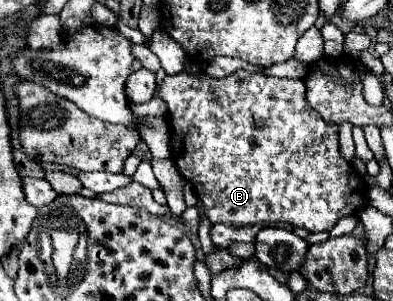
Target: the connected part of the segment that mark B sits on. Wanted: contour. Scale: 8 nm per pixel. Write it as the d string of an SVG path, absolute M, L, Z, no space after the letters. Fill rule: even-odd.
M235 70L223 80L211 80L207 74L201 76L189 76L185 72L175 76L165 76L163 84L157 88L157 96L161 96L167 102L169 110L169 128L171 128L171 160L177 164L181 176L193 184L199 200L205 204L205 214L211 220L211 224L225 224L233 228L245 228L245 226L273 226L273 224L289 224L297 228L305 228L309 232L323 232L331 230L339 218L343 216L355 216L361 208L361 204L367 202L365 196L365 182L359 174L355 174L355 168L345 162L339 154L339 140L337 140L337 126L329 126L323 122L323 118L305 102L305 84L303 80L293 78L275 78L265 74L255 74L247 70Z

